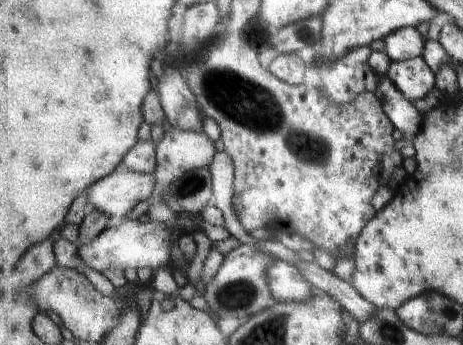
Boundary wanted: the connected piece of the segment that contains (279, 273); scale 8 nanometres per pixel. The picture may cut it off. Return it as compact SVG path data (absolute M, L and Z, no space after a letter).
M276 261L270 270L270 285L276 301L307 302L314 296L313 284L303 276L297 264Z

